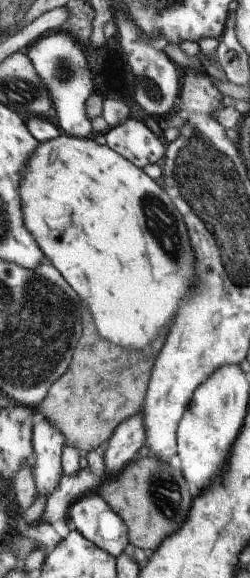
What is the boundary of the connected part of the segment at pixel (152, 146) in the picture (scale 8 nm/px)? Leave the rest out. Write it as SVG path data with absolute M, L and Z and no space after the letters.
M128 118L103 134L105 145L136 168L160 163L164 156L162 142L142 123Z

